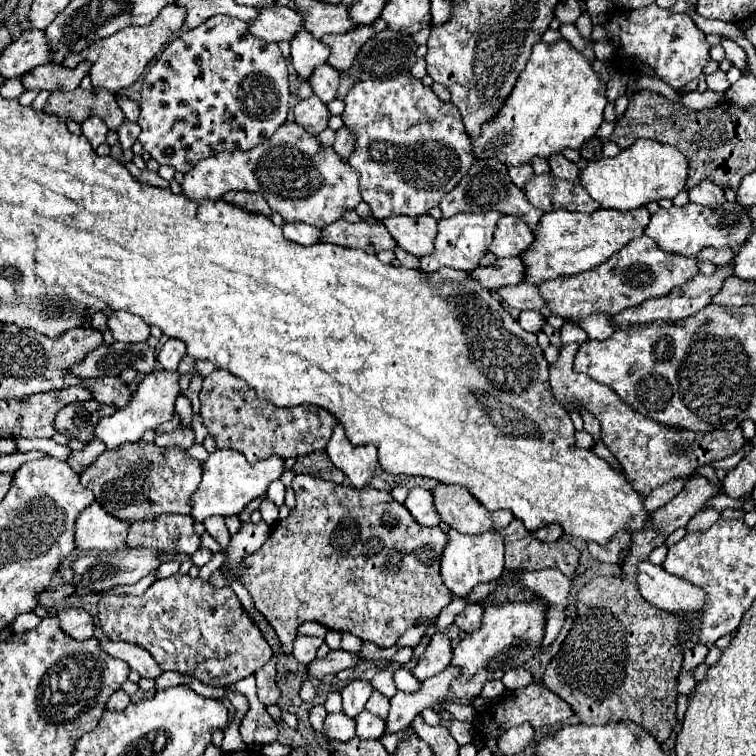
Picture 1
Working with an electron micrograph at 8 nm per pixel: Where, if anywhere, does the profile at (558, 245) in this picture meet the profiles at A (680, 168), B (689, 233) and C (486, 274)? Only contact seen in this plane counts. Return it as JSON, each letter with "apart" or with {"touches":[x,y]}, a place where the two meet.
{"A":{"touches":[621,210]},"B":{"touches":[646,225]},"C":{"touches":[522,267]}}

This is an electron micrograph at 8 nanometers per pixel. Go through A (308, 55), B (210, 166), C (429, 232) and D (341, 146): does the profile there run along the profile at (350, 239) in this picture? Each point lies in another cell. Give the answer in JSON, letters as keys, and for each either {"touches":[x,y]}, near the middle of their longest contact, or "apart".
{"A":"apart","B":{"touches":[332,223]},"C":{"touches":[390,234]},"D":"apart"}

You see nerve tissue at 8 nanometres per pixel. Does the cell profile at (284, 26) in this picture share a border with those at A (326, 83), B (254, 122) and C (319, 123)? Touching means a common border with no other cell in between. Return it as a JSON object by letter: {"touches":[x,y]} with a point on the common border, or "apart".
{"A":"apart","B":{"touches":[259,37]},"C":"apart"}

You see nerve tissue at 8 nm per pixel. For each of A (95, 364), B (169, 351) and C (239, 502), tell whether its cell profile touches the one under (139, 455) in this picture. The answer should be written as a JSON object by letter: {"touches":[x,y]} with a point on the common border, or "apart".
{"A":"apart","B":"apart","C":{"touches":[195,490]}}

